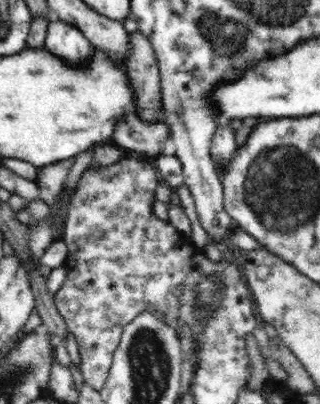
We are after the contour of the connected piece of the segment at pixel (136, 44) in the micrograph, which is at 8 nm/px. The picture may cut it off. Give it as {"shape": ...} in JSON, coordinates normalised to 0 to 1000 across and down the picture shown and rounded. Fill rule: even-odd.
{"shape":[[[434,74],[400,79],[400,131],[406,134],[394,151],[397,188],[416,213],[422,255],[434,255],[428,260],[434,290],[472,307],[500,300],[506,265],[500,176],[466,94]]]}

